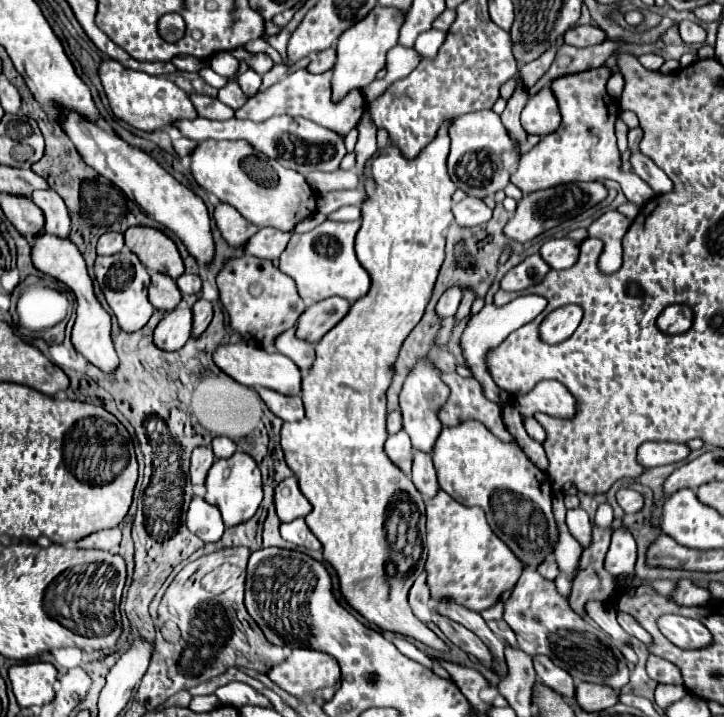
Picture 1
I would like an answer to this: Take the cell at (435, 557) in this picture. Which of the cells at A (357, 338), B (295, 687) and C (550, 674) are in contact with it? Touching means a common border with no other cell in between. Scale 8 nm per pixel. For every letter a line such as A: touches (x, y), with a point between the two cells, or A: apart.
A: touches (426, 533)
B: apart
C: apart

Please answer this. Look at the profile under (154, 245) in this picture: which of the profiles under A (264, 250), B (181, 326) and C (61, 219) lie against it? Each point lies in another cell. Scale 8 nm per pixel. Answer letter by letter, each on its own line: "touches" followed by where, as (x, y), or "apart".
A: apart
B: apart
C: apart

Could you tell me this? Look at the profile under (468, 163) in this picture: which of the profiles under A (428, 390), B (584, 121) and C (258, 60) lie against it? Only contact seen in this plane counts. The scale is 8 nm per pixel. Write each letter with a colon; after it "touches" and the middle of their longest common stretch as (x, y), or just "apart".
A: apart
B: touches (516, 167)
C: apart

